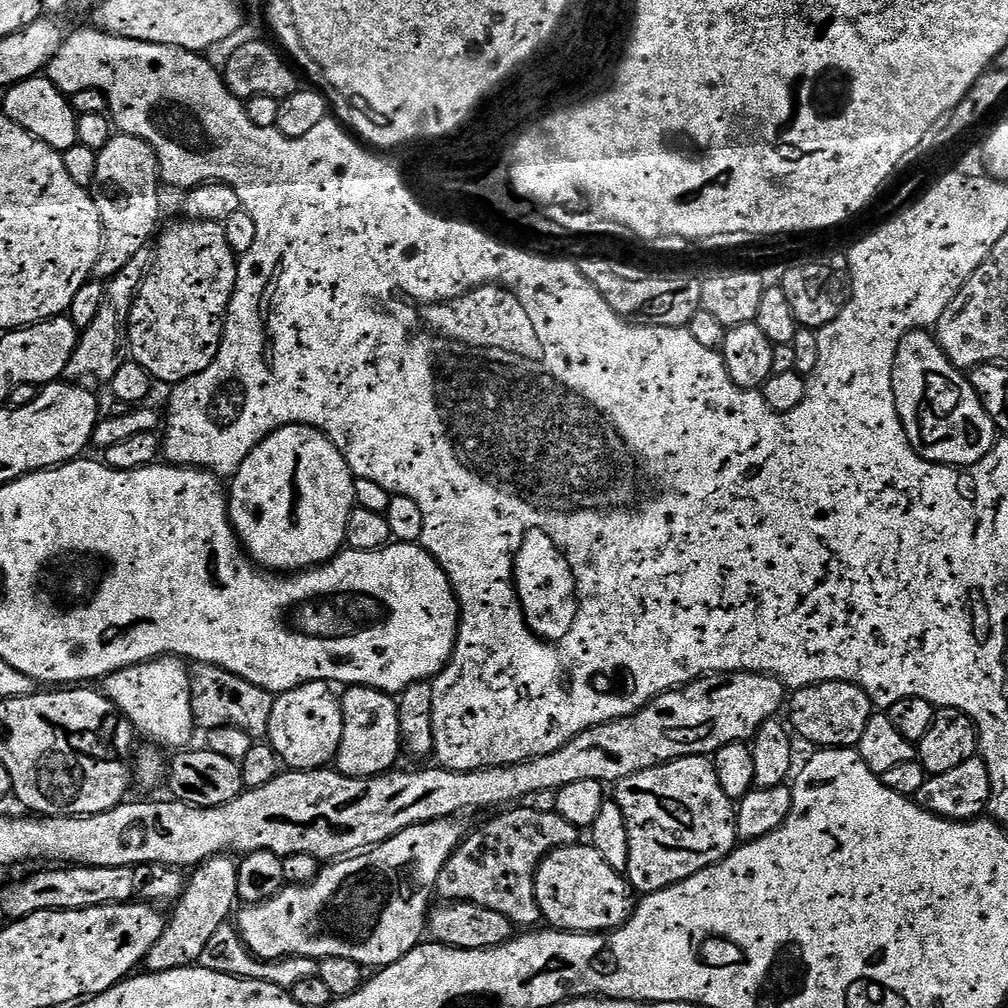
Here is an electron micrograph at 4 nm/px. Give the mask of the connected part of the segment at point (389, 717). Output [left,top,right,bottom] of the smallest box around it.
[335,686,402,776]

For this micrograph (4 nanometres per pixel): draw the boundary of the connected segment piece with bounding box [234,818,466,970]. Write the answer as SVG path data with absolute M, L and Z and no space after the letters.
M456 818L447 820L435 820L425 824L415 824L398 834L394 834L389 840L383 840L375 848L361 851L347 858L337 859L327 866L321 867L320 873L307 884L288 884L277 896L270 898L261 904L250 904L239 909L240 917L235 917L234 924L243 938L244 944L252 952L257 960L282 960L285 956L301 956L314 961L325 960L326 958L350 958L350 962L358 962L365 969L379 970L389 968L394 962L398 962L410 950L414 950L416 945L421 943L426 936L426 925L430 915L430 905L434 900L438 874L442 874L442 866L456 853L456 848L466 835L466 828L460 825L461 821Z

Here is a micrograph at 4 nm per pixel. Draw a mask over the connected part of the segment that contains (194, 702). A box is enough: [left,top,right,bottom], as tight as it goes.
[190,663,275,738]

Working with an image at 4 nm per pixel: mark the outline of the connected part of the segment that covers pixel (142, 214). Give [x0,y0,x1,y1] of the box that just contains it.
[94,135,160,282]

